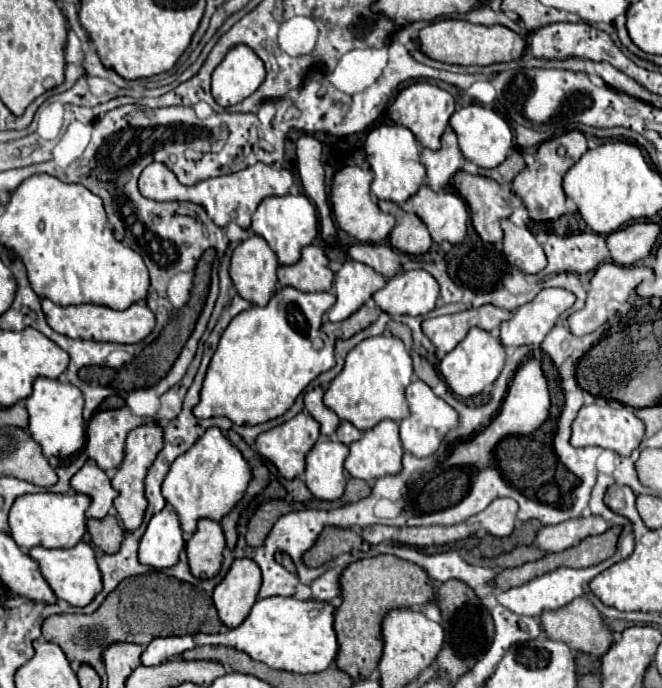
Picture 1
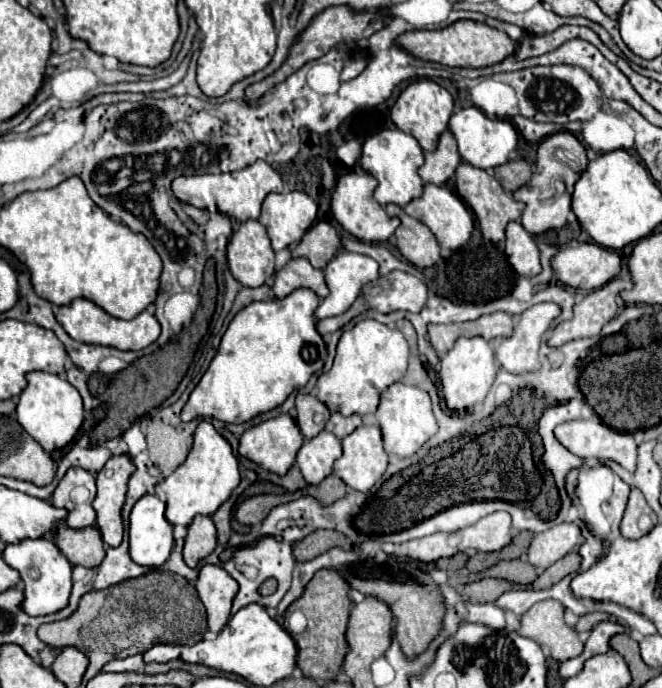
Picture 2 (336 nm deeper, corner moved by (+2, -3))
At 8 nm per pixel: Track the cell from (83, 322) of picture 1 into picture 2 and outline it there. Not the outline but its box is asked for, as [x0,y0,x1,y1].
[57,298,161,350]

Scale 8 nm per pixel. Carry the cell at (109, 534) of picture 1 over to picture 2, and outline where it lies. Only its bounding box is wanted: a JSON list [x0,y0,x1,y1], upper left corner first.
[53,524,105,568]

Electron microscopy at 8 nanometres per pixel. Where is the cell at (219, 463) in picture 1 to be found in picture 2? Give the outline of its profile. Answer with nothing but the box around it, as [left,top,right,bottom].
[155,420,239,526]

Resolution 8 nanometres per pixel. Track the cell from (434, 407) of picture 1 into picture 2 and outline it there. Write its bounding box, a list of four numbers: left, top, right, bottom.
[375,382,437,458]

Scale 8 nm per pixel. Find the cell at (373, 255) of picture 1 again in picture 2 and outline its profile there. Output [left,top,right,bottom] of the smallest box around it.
[291,222,341,268]

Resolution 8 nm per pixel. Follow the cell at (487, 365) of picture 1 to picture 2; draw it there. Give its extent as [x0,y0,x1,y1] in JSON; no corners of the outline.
[439,338,497,410]

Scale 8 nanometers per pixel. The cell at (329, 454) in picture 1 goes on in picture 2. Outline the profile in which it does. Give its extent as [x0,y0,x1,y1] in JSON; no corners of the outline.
[297,430,341,484]

